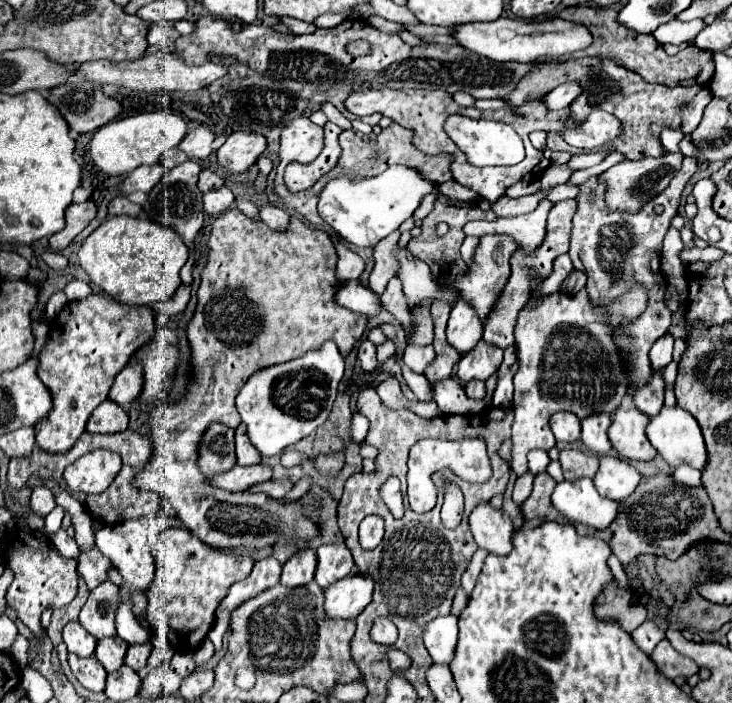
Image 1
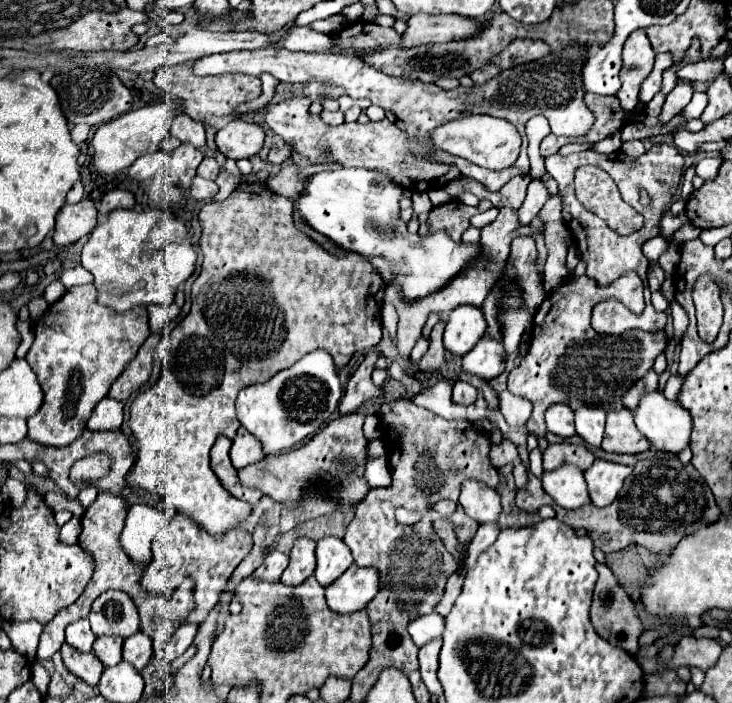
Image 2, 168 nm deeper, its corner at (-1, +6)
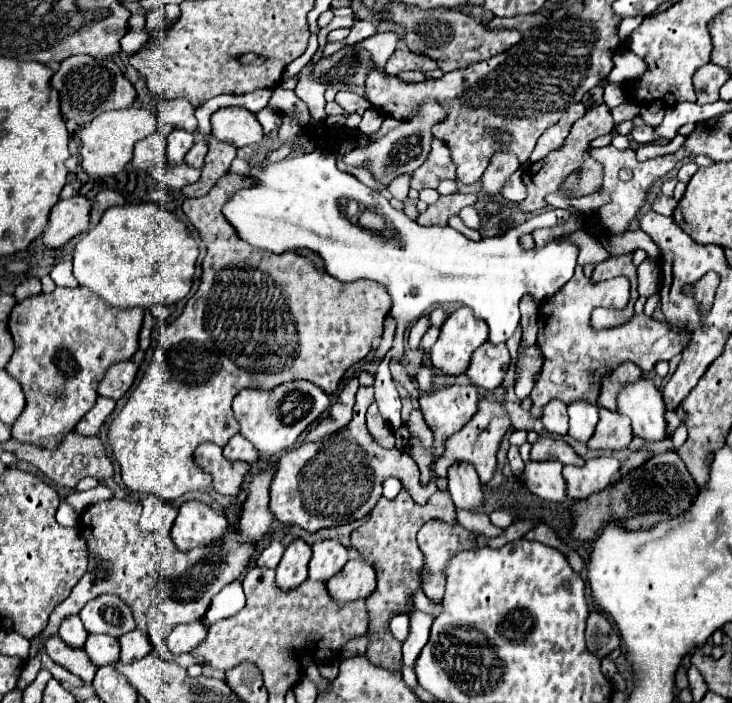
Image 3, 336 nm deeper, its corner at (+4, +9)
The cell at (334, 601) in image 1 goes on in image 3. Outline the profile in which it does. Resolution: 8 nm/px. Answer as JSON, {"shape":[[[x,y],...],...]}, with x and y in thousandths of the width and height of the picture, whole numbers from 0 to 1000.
{"shape":[[[482,792],[474,804],[447,826],[447,841],[452,844],[455,855],[480,858],[488,852],[499,852],[512,841],[515,824],[512,809],[496,792]]]}

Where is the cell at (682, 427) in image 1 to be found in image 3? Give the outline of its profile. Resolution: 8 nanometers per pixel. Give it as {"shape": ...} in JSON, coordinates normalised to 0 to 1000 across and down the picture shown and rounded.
{"shape":[[[887,542],[857,545],[846,559],[846,587],[857,590],[865,605],[865,619],[884,630],[911,624],[911,576],[906,576],[903,556]]]}

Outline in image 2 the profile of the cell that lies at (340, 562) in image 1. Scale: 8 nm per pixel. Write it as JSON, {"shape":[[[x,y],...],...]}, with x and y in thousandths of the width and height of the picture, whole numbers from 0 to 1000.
{"shape":[[[440,765],[432,777],[432,811],[429,822],[440,834],[451,834],[462,819],[467,819],[475,805],[481,805],[478,780],[464,765]]]}

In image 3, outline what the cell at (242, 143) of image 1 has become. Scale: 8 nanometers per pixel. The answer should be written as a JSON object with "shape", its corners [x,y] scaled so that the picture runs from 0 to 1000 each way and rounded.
{"shape":[[[329,152],[299,155],[288,166],[288,181],[294,198],[316,203],[321,209],[354,203],[359,198],[359,181],[354,178],[351,166]]]}

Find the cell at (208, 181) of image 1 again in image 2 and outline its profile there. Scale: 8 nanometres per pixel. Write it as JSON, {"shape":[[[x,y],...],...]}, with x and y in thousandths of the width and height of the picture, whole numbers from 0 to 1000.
{"shape":[[[279,225],[273,230],[273,236],[270,236],[270,250],[287,253],[287,256],[292,256],[298,250],[298,245],[301,245],[301,236],[298,236],[298,230],[292,225]]]}

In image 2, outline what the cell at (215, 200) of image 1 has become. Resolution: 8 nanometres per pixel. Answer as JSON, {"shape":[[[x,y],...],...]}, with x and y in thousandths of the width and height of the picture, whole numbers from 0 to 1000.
{"shape":[[[268,250],[262,256],[262,265],[257,270],[257,276],[265,282],[265,284],[290,284],[290,279],[295,276],[295,262],[290,256],[281,256],[276,250]]]}

